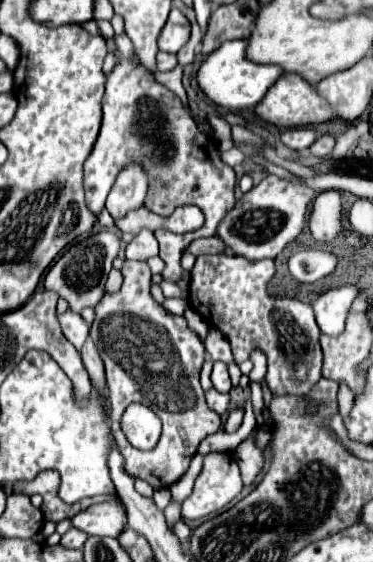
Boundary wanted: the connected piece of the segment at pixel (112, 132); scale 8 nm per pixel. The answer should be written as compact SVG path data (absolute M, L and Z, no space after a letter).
M133 54L133 58L119 58L119 62L115 64L113 72L107 76L107 88L105 88L105 96L103 96L103 124L101 124L101 132L99 138L85 162L85 200L91 212L99 214L105 206L105 198L109 194L109 184L115 182L119 170L133 162L139 160L143 162L143 168L149 176L148 192L144 201L146 207L152 212L166 216L171 215L174 210L183 205L195 205L201 208L205 222L199 230L193 230L189 234L171 234L167 230L156 230L156 237L159 242L159 256L165 262L165 270L163 270L163 278L177 284L179 280L187 280L189 272L185 272L181 268L181 254L183 250L197 238L209 238L209 236L217 236L217 226L221 224L221 218L225 218L225 214L229 214L229 210L235 206L235 172L231 166L223 164L221 160L221 152L215 144L215 140L211 140L207 134L203 134L197 128L195 118L191 116L191 112L183 106L183 102L163 84L159 84L155 80L155 76L137 62L137 54Z

